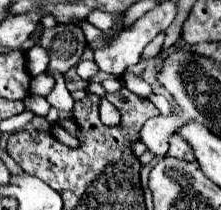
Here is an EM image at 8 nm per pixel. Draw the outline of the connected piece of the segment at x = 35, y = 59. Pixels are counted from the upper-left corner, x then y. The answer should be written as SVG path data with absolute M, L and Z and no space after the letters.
M37 43L33 45L31 51L27 51L27 67L29 67L29 73L35 77L35 75L41 75L47 71L47 65L49 65L49 55L47 51Z

